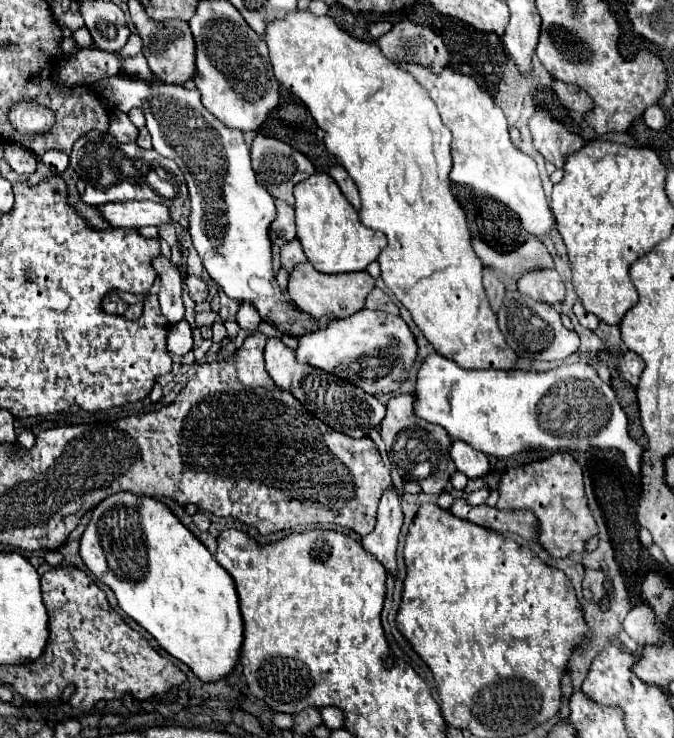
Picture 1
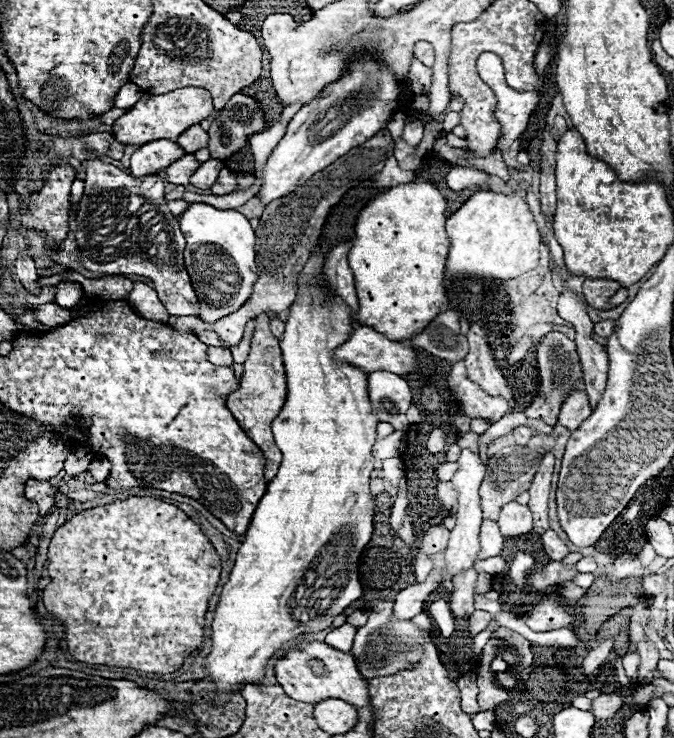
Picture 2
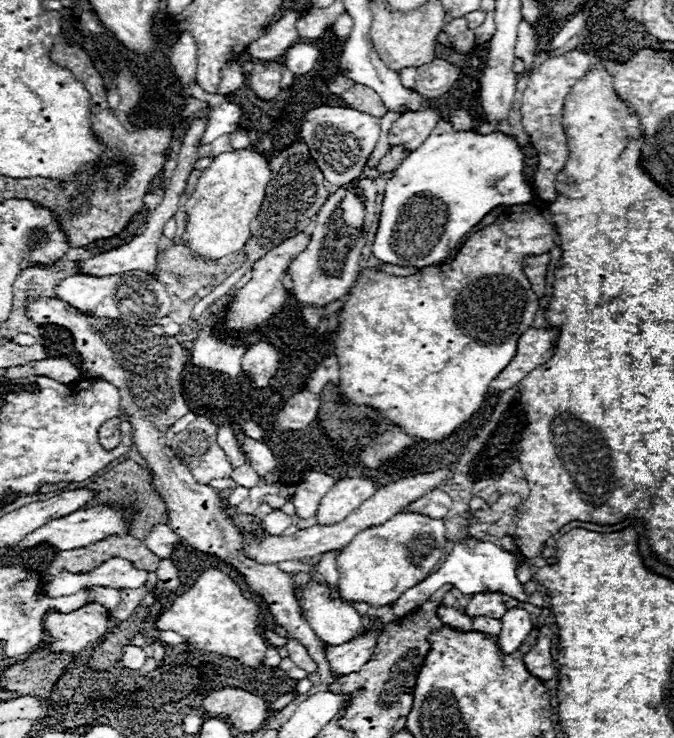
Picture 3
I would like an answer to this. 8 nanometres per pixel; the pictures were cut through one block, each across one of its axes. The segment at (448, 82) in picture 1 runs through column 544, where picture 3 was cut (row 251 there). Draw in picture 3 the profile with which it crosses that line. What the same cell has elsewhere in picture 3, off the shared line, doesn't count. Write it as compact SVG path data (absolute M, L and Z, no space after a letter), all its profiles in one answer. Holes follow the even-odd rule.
M252 148L224 152L198 178L196 190L186 202L188 230L184 240L188 246L208 260L238 252L250 238L250 222L256 218L266 196L268 180L272 178L270 162Z

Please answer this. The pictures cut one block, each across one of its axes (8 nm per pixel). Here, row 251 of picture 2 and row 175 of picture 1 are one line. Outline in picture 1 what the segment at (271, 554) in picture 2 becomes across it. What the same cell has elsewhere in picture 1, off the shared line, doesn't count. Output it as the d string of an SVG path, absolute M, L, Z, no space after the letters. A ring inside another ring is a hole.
M314 174L308 180L296 184L296 230L298 240L304 248L308 262L324 274L340 274L340 272L358 272L364 270L370 262L378 258L382 248L386 246L386 236L376 230L368 230L352 204L344 198L334 178L328 174Z

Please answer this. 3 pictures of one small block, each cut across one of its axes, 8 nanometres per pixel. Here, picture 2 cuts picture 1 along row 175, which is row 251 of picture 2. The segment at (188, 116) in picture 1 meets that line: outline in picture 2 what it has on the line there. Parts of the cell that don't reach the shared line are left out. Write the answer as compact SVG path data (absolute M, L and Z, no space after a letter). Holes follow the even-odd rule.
M192 202L180 216L180 230L186 238L184 262L200 300L200 320L214 322L238 310L250 296L258 278L254 262L254 230L236 210L218 210L204 202Z

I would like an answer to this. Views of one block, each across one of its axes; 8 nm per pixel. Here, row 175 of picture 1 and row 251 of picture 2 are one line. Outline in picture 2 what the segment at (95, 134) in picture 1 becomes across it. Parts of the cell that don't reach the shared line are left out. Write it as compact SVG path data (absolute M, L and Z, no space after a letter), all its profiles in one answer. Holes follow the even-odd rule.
M86 146L84 194L80 198L78 212L76 212L76 244L82 254L92 254L92 256L78 256L78 262L88 272L96 272L96 274L108 274L108 276L138 274L150 278L156 284L154 290L158 292L170 316L198 316L200 304L190 284L190 276L184 268L184 256L182 256L186 242L178 228L176 216L172 216L168 208L162 208L162 204L164 204L164 192L162 192L162 178L158 174L154 184L150 182L150 176L132 178L130 174L118 170L116 166L98 160L98 154L90 146ZM132 194L142 196L142 200L150 204L150 208L146 210L152 216L146 224L140 224L140 220L144 220L142 218L144 210L138 212L128 210ZM158 222L166 224L166 230L162 230L154 240L148 240L150 228ZM152 246L156 246L158 250L154 256L150 254ZM112 254L120 254L120 256L112 256Z

